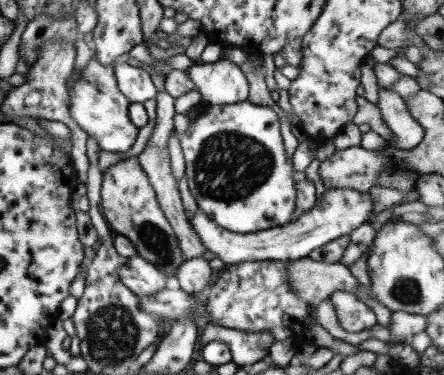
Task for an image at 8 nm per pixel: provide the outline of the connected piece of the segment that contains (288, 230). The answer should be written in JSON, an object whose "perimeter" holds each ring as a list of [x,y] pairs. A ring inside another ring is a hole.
{"perimeter":[[[327,189],[323,197],[315,205],[303,213],[296,221],[290,221],[281,226],[271,227],[252,233],[236,233],[228,231],[211,220],[199,209],[188,218],[190,225],[203,241],[203,244],[217,254],[226,264],[257,260],[297,260],[307,257],[316,248],[349,235],[356,228],[365,224],[373,213],[373,198],[369,191],[361,192],[355,189]]]}

